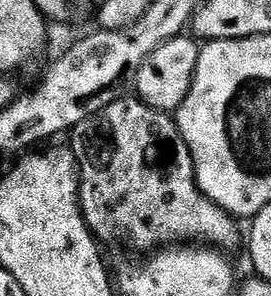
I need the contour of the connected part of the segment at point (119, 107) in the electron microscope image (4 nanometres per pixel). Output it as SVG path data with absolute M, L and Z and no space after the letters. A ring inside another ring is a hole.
M125 95L119 97L114 103L110 103L110 107L102 107L102 111L90 115L90 119L78 123L70 131L71 137L70 148L76 154L76 164L80 178L80 210L89 231L92 232L97 242L125 241L132 249L148 249L147 251L156 251L161 247L171 246L173 243L199 243L204 247L215 247L220 251L229 251L228 249L234 248L239 241L241 244L242 229L240 233L239 227L236 226L239 225L237 218L233 217L231 213L228 213L222 207L215 205L196 185L196 172L194 171L192 156L190 155L190 147L182 139L180 128L178 128L175 120L169 114L150 107L135 95Z

